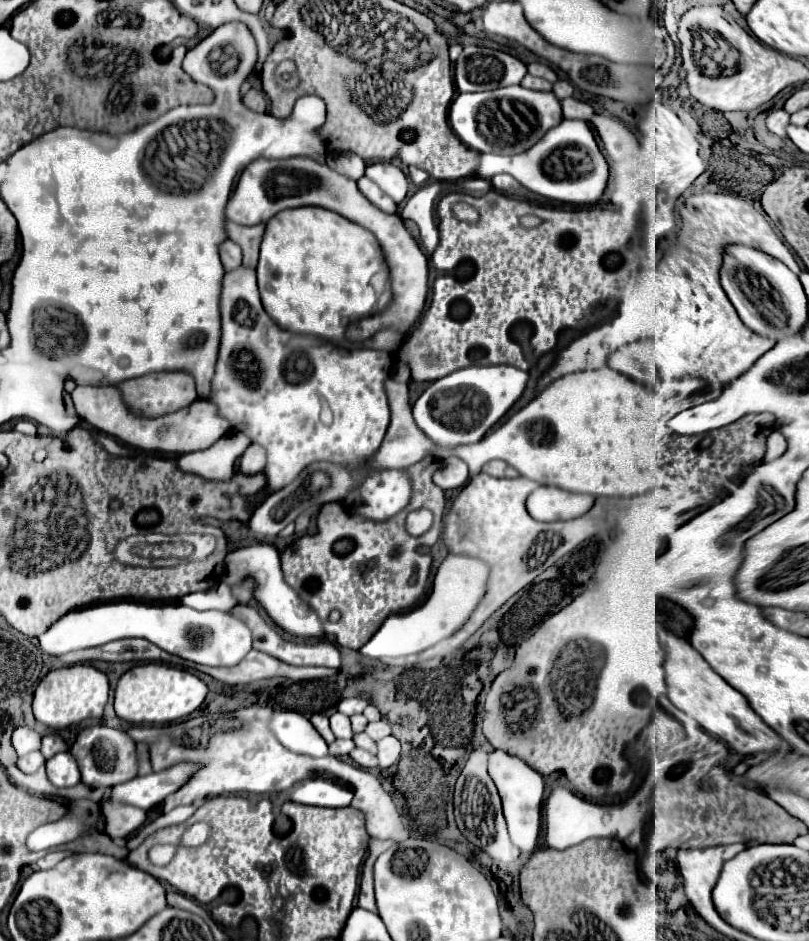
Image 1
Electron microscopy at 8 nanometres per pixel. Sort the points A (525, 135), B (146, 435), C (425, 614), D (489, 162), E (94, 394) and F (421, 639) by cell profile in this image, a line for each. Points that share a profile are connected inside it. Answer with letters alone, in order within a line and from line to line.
A
B E
C F
D

